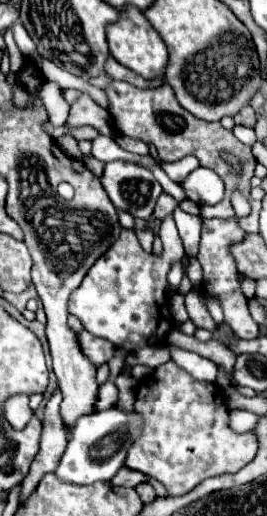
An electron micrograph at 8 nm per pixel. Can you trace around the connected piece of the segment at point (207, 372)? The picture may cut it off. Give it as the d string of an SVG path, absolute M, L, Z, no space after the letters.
M172 215L161 221L159 236L163 244L161 256L145 252L135 232L121 228L119 240L115 240L115 244L111 244L111 248L107 248L107 252L91 266L91 272L87 272L81 286L71 294L69 312L83 322L85 330L95 336L105 336L117 348L129 348L131 336L137 336L137 348L157 344L167 346L171 360L179 368L197 380L215 382L217 366L209 358L203 358L179 346L171 346L167 342L167 334L173 330L173 316L167 296L167 274L171 266L183 258L185 252Z

